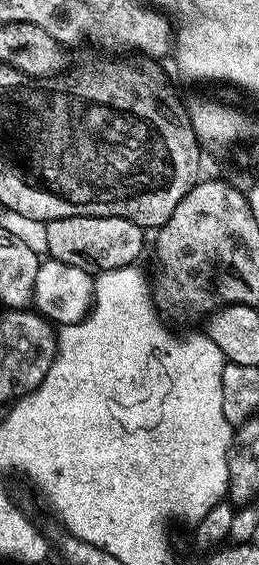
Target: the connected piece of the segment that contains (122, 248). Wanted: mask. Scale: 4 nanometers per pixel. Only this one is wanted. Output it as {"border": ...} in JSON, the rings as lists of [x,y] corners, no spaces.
{"border":[[[67,216],[66,218],[60,218],[59,220],[51,220],[50,222],[44,223],[43,230],[45,230],[45,246],[49,249],[47,252],[49,258],[59,260],[63,264],[71,264],[75,268],[83,268],[90,272],[100,272],[102,270],[114,270],[115,268],[123,268],[124,266],[134,265],[138,260],[137,257],[141,254],[141,249],[146,249],[147,238],[145,242],[146,231],[137,222],[132,222],[126,218],[104,218],[103,216]]]}

